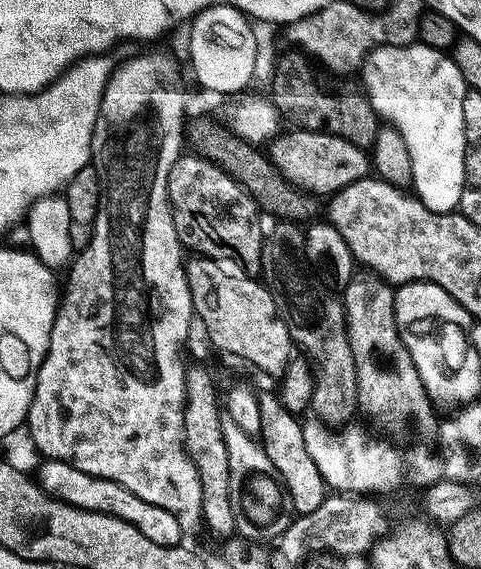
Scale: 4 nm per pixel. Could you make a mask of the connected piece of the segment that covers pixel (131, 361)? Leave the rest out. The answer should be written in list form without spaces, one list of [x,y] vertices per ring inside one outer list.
[[[151,50],[148,54],[135,54],[132,58],[125,59],[124,62],[120,61],[111,71],[97,112],[97,124],[93,128],[93,140],[91,141],[90,165],[94,166],[101,180],[101,200],[97,220],[90,244],[74,255],[66,271],[68,272],[67,286],[65,282],[59,299],[59,311],[55,313],[53,328],[49,336],[49,348],[37,372],[33,404],[27,413],[25,430],[31,433],[32,444],[44,454],[42,456],[44,459],[53,462],[68,462],[70,466],[81,472],[89,472],[89,476],[97,476],[105,480],[113,480],[113,484],[121,484],[121,488],[133,492],[133,496],[141,496],[141,500],[149,500],[149,504],[157,504],[157,508],[165,508],[165,512],[173,512],[173,516],[177,516],[177,524],[181,524],[183,535],[191,536],[198,530],[204,529],[201,476],[197,476],[197,468],[185,446],[189,366],[188,363],[183,363],[183,345],[186,344],[187,337],[191,334],[191,320],[193,322],[196,312],[191,303],[190,288],[187,283],[185,247],[177,236],[177,228],[173,224],[171,215],[171,201],[167,195],[169,172],[185,150],[185,119],[188,117],[186,114],[187,94],[183,91],[183,74],[179,71],[178,64],[169,55],[162,54],[159,50]]]

